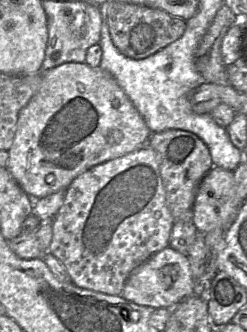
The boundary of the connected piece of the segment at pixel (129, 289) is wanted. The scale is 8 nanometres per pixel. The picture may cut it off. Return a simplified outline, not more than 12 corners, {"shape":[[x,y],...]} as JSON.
{"shape":[[168,246],[130,273],[120,295],[172,309],[191,296],[188,256]]}

